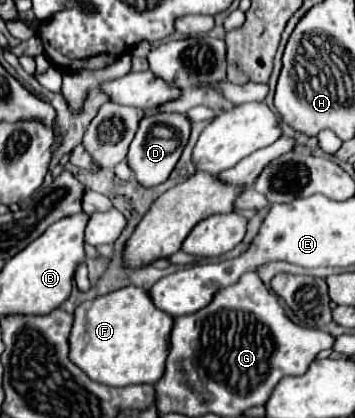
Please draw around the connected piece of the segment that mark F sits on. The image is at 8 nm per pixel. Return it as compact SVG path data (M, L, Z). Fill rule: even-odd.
M126 286L80 304L70 334L70 360L92 380L108 386L156 384L164 374L174 318L152 304L148 290Z

